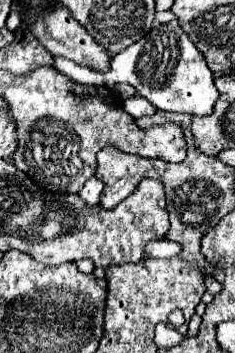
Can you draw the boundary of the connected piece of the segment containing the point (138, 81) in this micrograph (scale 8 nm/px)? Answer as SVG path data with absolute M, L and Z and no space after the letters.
M177 22L173 24L155 24L155 28L129 46L127 50L119 52L107 72L93 72L95 78L89 78L89 68L79 66L67 58L53 56L53 68L67 74L71 80L81 84L93 86L107 86L113 88L115 84L131 84L139 96L147 98L155 108L167 112L185 112L193 116L209 116L213 114L213 106L219 98L219 92L213 84L213 72L209 70L205 58L189 40L189 36L181 30Z

